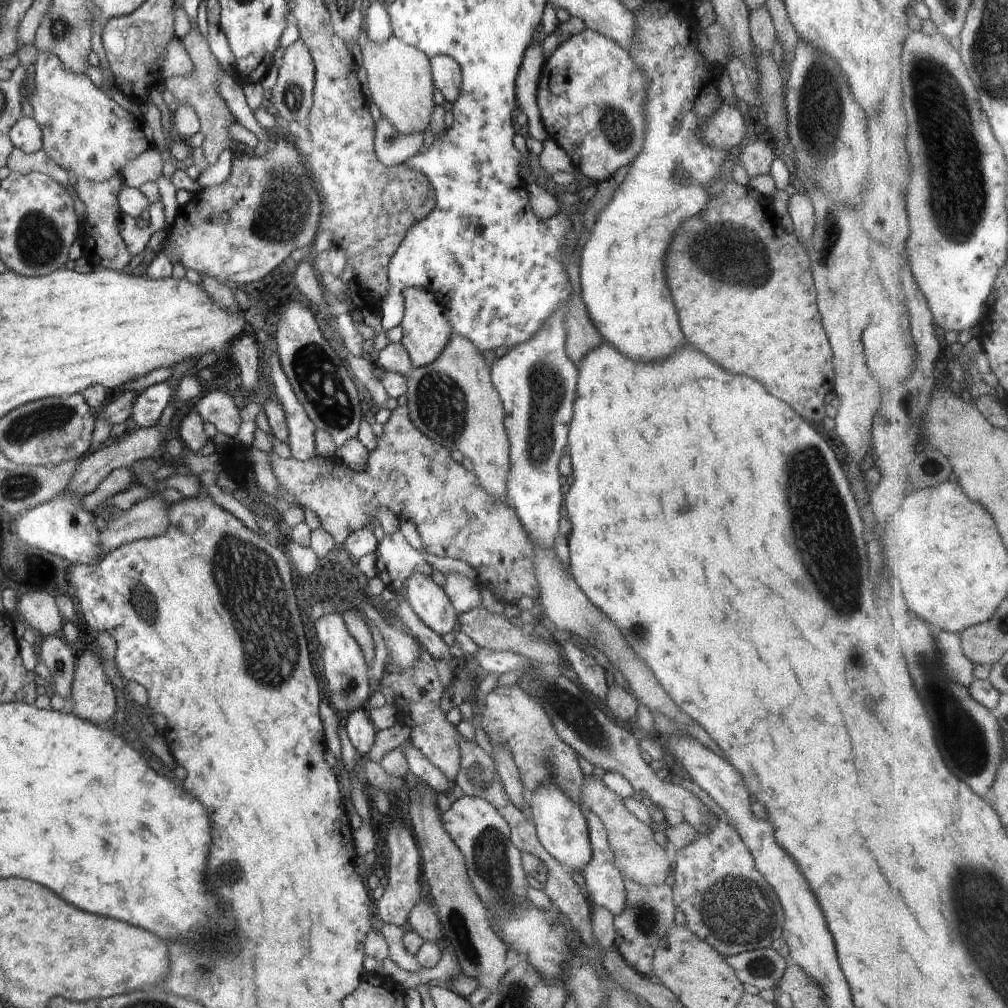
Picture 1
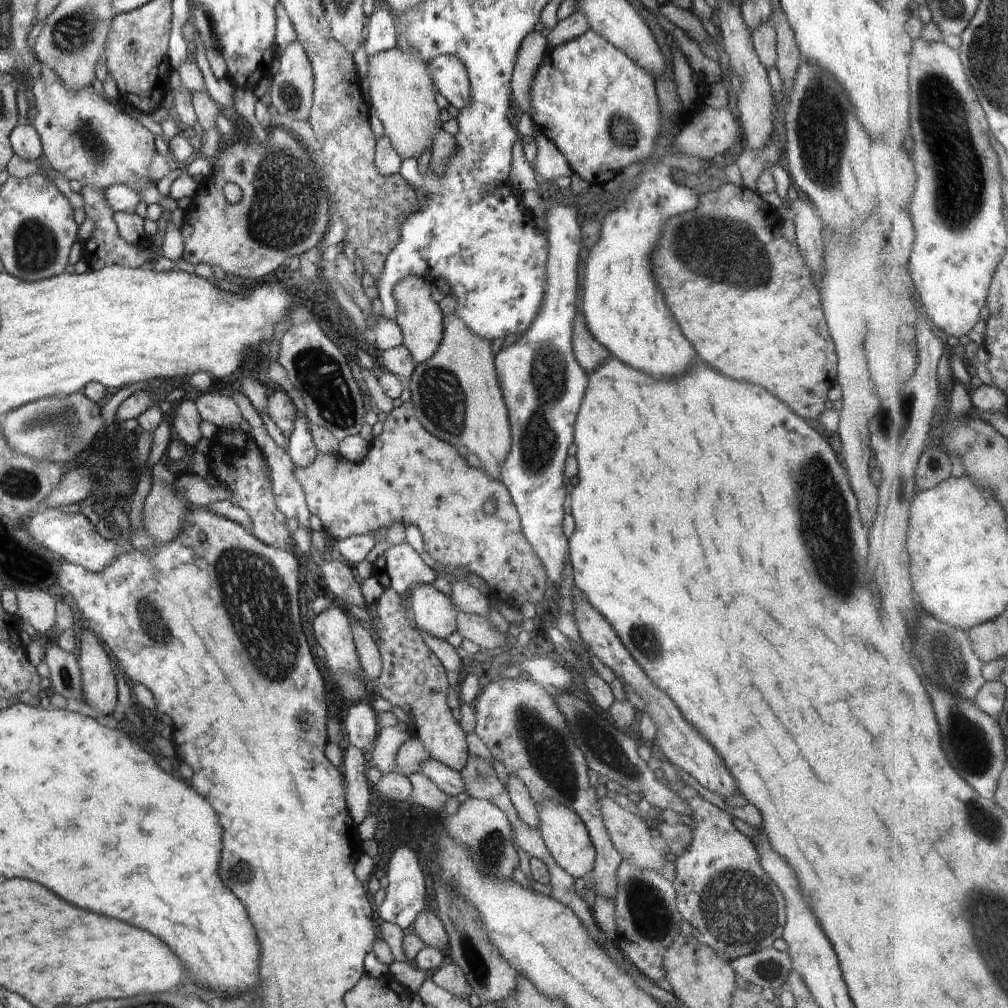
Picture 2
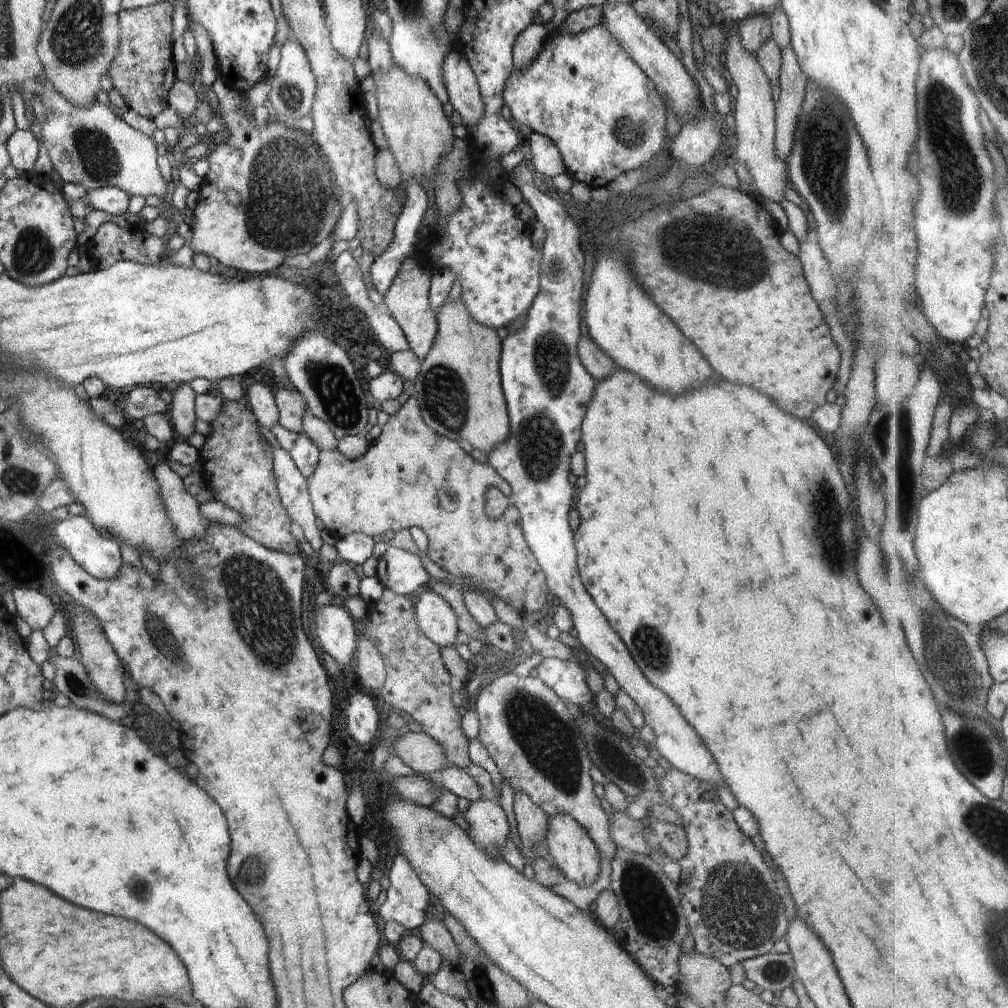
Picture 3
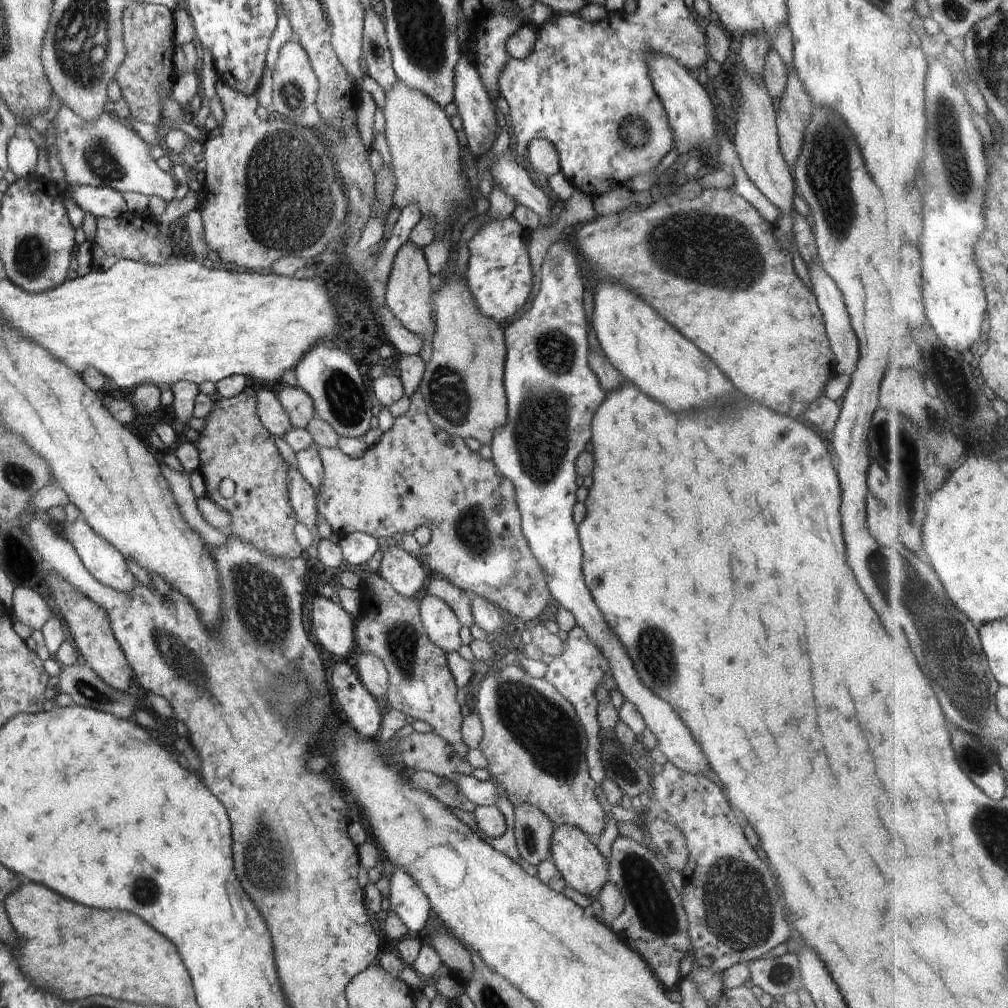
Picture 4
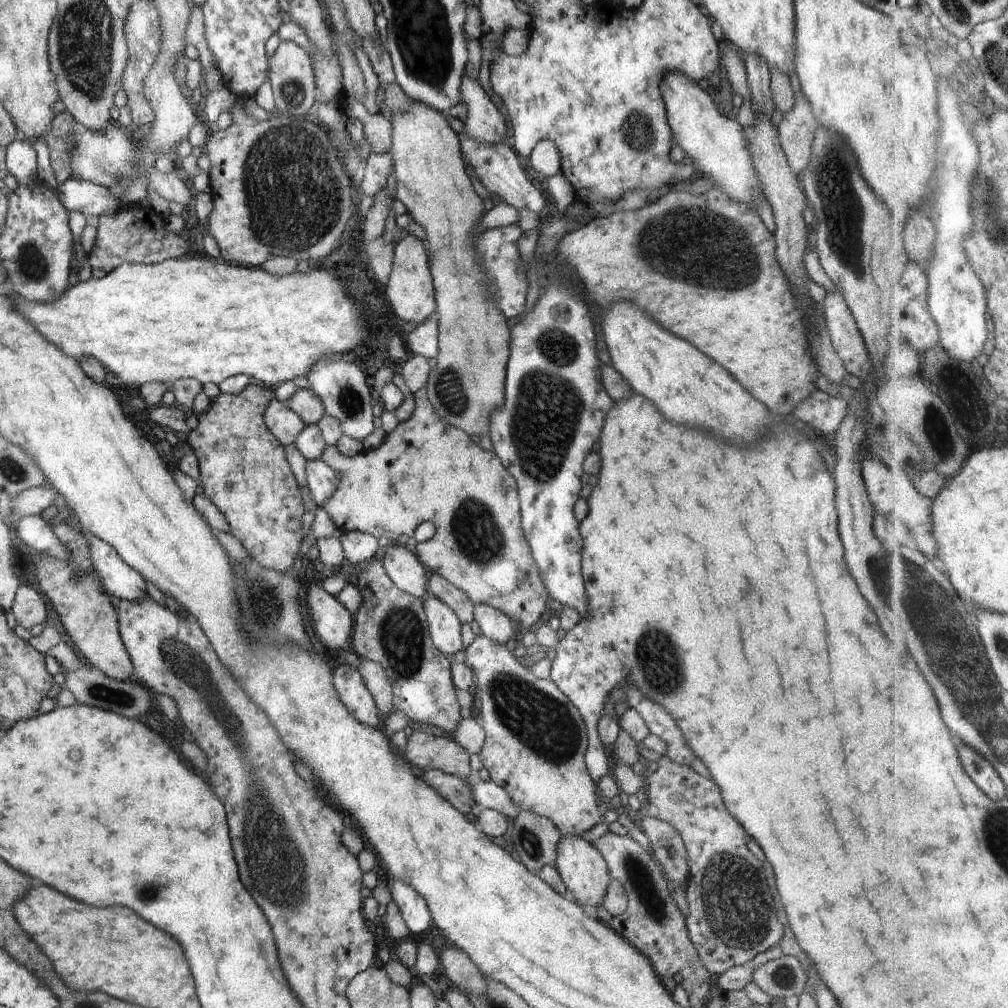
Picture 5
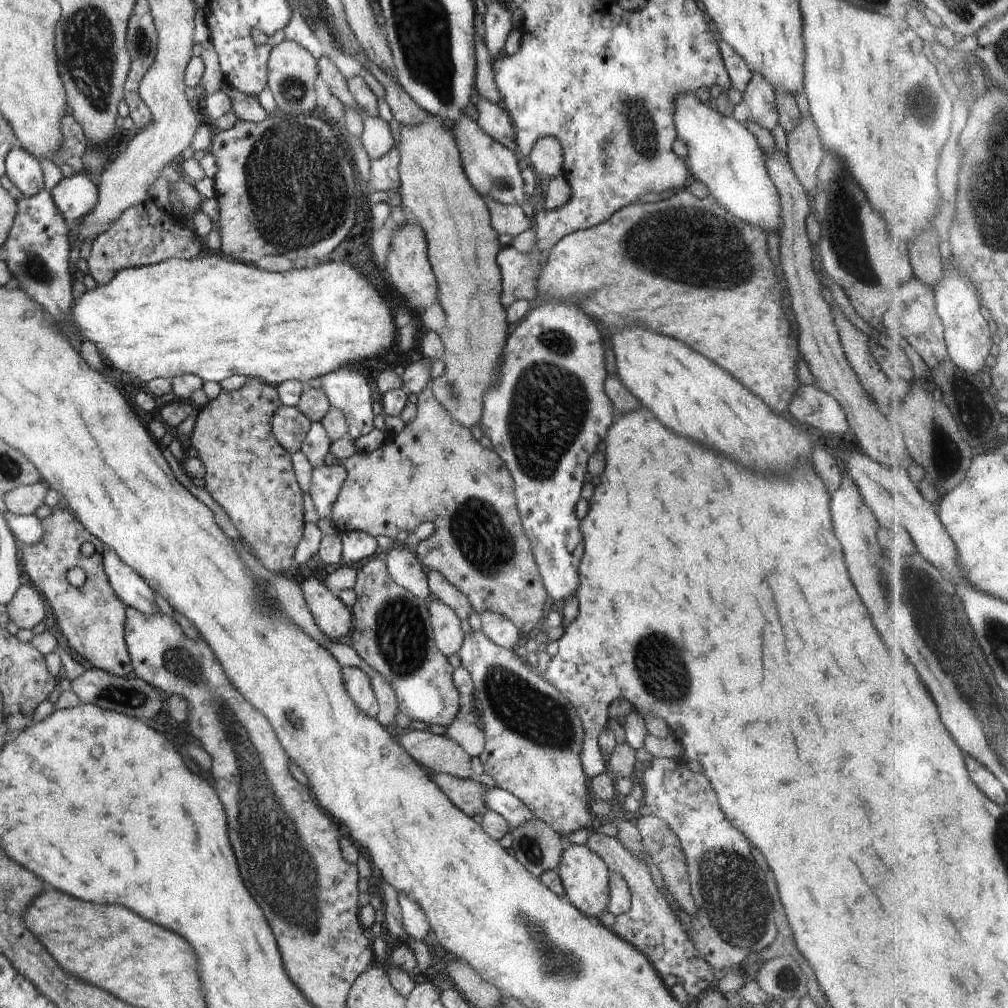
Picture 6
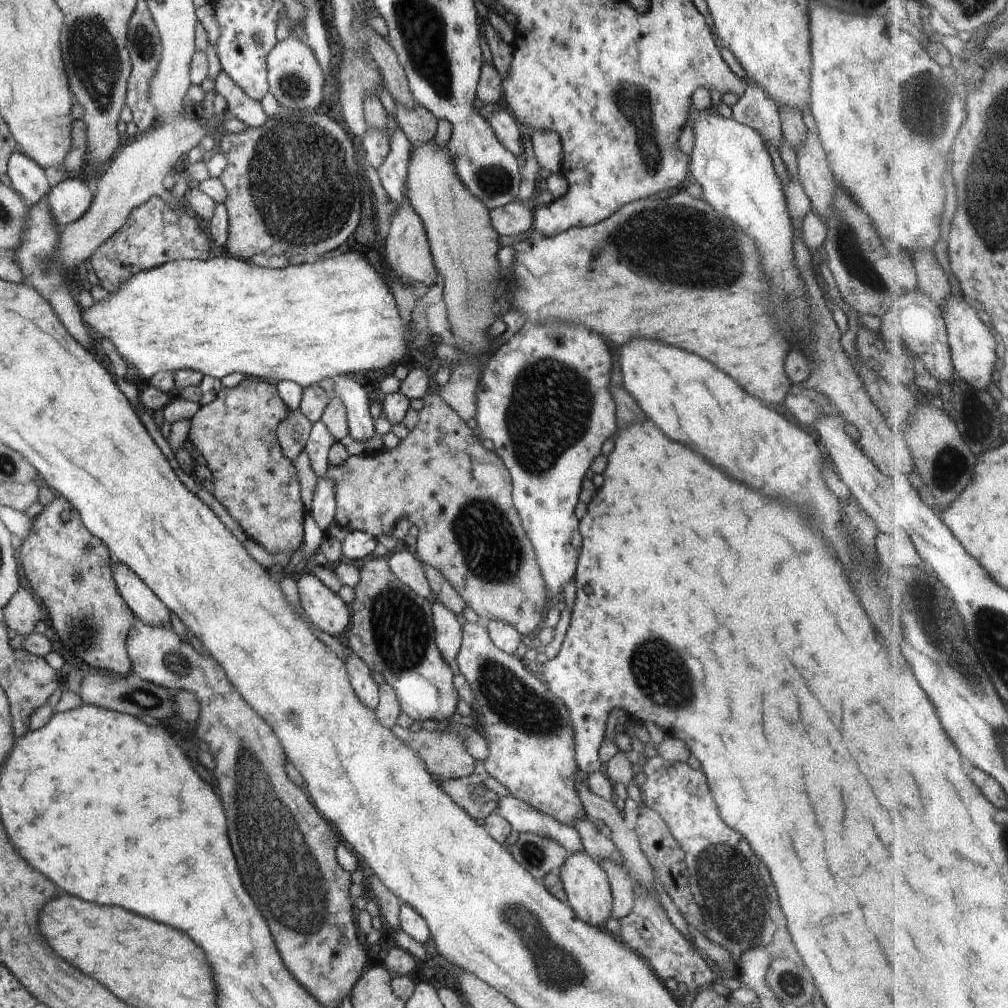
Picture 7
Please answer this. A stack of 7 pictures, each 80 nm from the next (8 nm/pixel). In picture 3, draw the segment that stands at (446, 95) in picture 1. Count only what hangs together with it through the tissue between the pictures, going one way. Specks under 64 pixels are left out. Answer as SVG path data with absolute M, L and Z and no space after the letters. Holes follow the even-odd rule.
M448 51L442 62L442 84L454 111L462 117L463 125L472 128L484 116L478 82L470 64L458 51Z

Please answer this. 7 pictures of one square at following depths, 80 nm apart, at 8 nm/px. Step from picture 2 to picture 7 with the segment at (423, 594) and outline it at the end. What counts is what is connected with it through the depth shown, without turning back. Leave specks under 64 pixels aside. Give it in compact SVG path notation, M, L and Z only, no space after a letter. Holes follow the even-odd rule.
M435 601L431 604L431 614L437 650L444 663L450 666L455 662L461 646L463 636L461 625L456 615Z

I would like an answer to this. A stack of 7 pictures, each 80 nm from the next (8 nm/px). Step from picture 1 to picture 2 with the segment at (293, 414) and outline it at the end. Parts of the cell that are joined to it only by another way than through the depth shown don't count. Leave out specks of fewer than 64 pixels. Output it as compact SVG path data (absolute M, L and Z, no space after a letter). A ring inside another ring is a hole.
M296 410L296 414L298 414L298 418L296 418L296 424L294 424L294 430L292 430L292 435L289 438L289 446L286 452L293 464L306 468L308 464L312 464L318 450L314 445L310 430L308 430L308 420L299 410Z

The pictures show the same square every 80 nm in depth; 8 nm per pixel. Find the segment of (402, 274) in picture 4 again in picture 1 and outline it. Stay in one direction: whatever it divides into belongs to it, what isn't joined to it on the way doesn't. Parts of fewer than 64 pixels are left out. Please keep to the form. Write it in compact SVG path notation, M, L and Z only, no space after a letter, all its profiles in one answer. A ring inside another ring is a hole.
M406 288L404 290L404 310L402 322L403 336L401 344L406 348L413 367L424 368L432 364L446 348L453 328L443 313L444 310L436 300L434 293L424 288Z

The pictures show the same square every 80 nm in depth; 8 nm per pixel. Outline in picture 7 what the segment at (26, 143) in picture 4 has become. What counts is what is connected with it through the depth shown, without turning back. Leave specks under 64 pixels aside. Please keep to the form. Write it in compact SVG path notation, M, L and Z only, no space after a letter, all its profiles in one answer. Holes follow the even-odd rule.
M20 151L9 156L7 174L12 183L11 188L20 194L28 207L44 199L51 188L44 169Z

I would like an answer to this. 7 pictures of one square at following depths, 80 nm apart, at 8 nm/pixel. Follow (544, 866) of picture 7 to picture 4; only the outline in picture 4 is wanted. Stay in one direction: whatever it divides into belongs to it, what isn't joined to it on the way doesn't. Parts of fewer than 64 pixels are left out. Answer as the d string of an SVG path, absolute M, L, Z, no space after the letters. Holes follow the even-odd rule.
M532 804L514 806L514 816L514 835L521 858L532 866L551 860L550 842L555 825Z

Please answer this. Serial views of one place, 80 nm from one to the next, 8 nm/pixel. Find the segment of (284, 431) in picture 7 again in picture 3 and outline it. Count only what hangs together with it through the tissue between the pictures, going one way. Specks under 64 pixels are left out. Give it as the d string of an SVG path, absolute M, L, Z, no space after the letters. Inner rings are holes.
M256 382L248 383L244 389L245 397L248 398L248 404L257 419L257 424L269 435L270 429L278 424L278 408L269 388Z

